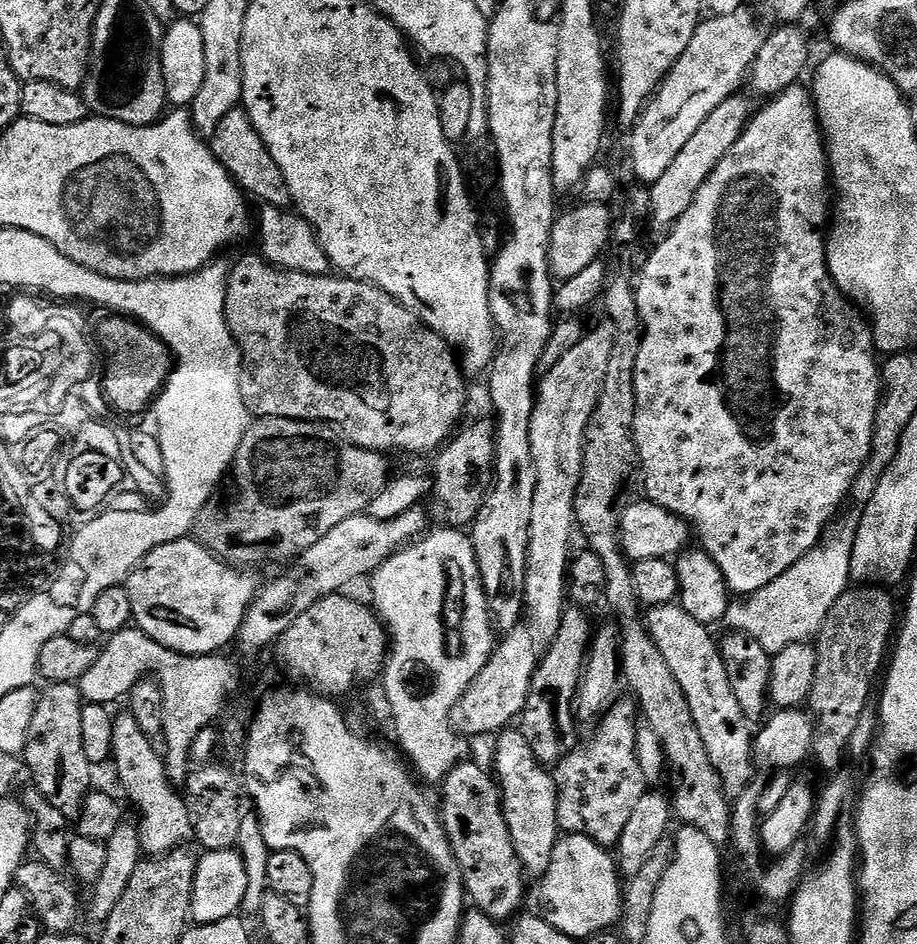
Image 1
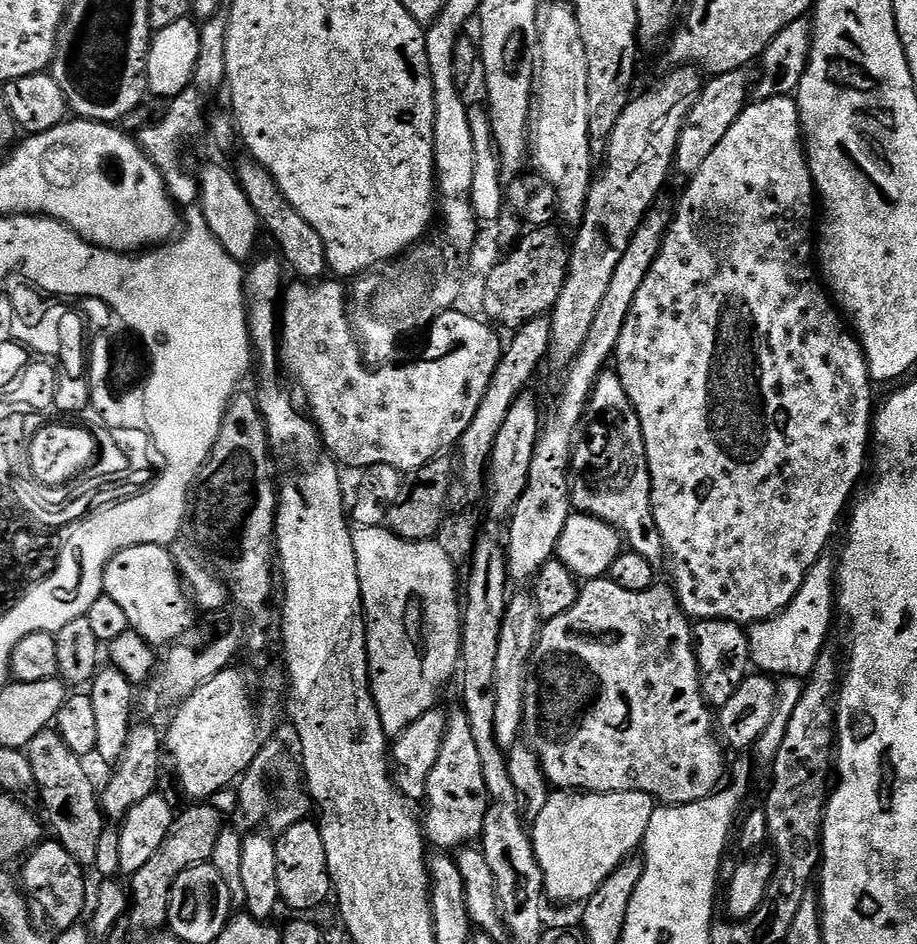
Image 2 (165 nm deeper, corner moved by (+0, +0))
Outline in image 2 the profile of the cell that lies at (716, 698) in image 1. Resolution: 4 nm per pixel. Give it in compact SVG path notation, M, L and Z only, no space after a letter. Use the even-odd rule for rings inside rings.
M601 578L589 580L579 589L574 606L547 621L540 629L540 636L528 663L528 677L524 680L523 739L539 758L549 785L556 790L578 792L641 792L650 794L653 800L664 806L702 802L720 791L724 780L724 752L718 729L714 723L713 709L704 700L700 689L700 671L696 661L696 645L692 638L690 618L676 601L675 591L667 583L660 582L645 592L622 590L613 580Z

